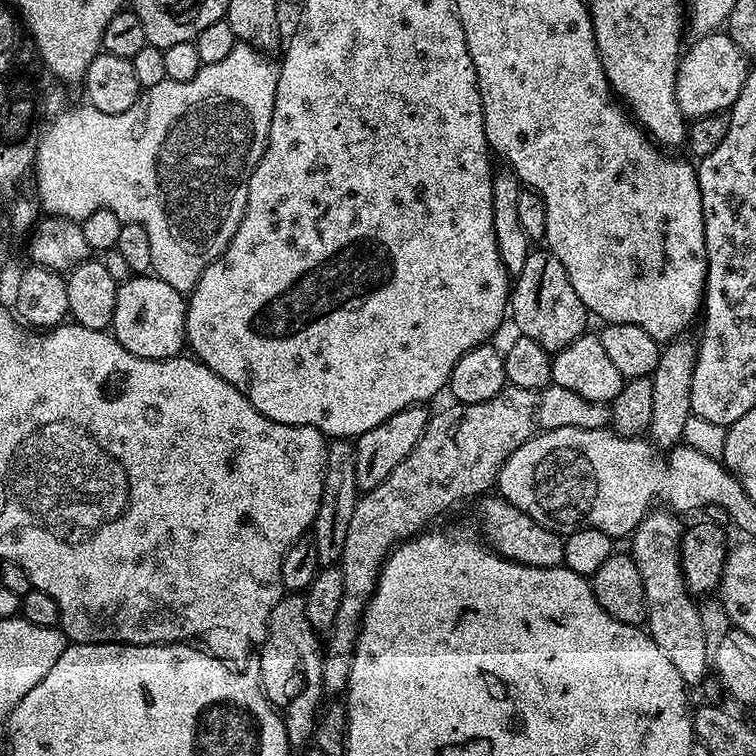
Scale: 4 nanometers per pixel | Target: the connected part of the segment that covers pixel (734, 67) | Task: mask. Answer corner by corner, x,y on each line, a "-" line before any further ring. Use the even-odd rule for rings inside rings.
717,30
701,35
680,57
680,68
676,72
676,97
680,112
685,118
697,120
706,114
727,113
733,102
742,94
742,86
748,77
749,57
734,46
727,31

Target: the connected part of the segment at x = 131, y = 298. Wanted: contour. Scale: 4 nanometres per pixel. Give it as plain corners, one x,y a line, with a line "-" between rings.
132,274
117,287
110,329
119,344
138,358
169,360
186,348
186,296
154,274

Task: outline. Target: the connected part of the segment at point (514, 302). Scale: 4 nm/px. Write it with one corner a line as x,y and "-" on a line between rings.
534,250
522,266
522,274
514,277
514,287
510,292
510,320
516,323
516,332
538,342
549,354
562,351
570,342
589,331
588,307
578,298
570,278
566,278
566,266
547,250

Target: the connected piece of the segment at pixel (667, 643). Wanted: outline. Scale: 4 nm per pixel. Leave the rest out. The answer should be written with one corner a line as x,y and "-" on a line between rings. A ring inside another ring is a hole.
653,510
630,537
632,561
642,574
642,586
646,590
648,618
646,631
652,641
670,658
674,670
684,679
685,685
699,685
710,668
710,640
704,633
704,620
696,609
693,593
689,592
680,565
681,517
671,510

